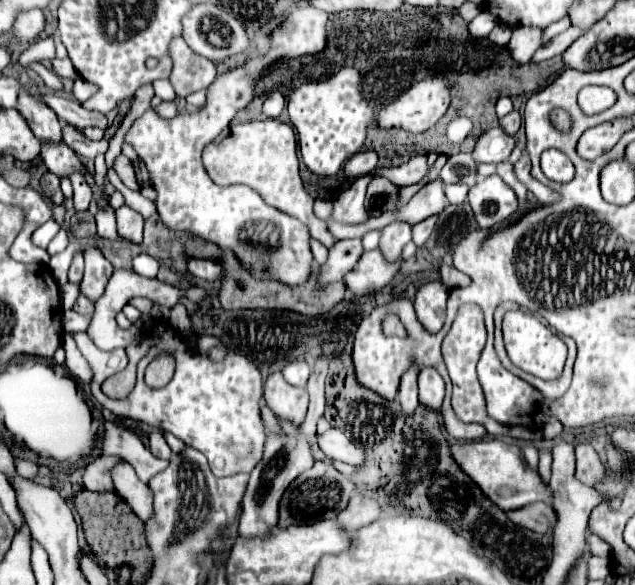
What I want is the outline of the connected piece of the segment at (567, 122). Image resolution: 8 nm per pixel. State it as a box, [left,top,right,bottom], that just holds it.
[551,108,573,132]

